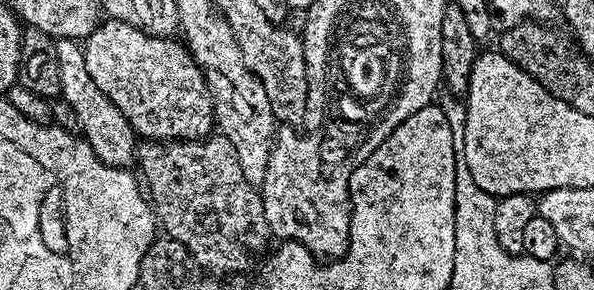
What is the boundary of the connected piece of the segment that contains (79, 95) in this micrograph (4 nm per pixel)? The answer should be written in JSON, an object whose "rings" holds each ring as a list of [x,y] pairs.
{"rings":[[[57,39],[55,49],[61,75],[59,95],[69,101],[69,105],[73,105],[82,138],[86,139],[93,153],[97,153],[97,157],[105,165],[130,168],[137,159],[137,136],[127,118],[117,109],[117,105],[113,105],[113,101],[109,101],[109,97],[105,97],[105,93],[97,89],[97,81],[89,77],[82,46],[74,39]]]}

